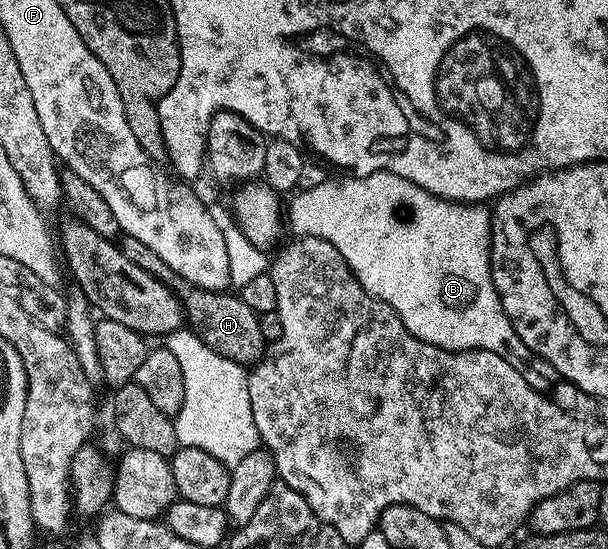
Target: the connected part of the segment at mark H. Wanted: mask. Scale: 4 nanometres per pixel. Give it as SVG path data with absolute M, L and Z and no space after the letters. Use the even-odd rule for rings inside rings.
M123 235L120 247L132 264L138 264L142 270L146 270L168 289L184 288L178 296L187 329L195 333L210 350L243 366L255 365L265 357L266 343L262 336L259 315L243 304L237 295L230 296L231 293L228 292L214 293L201 290L199 287L187 286L185 279L178 276L156 252L151 251L146 244L142 244L134 237Z

